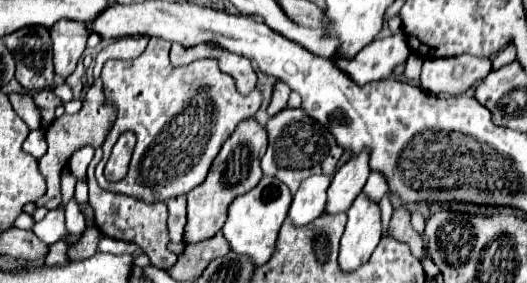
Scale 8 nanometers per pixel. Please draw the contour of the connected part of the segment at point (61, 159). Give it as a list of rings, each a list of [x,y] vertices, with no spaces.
[[[95,80],[91,84],[91,88],[87,90],[87,96],[83,100],[83,106],[77,114],[63,114],[59,118],[53,120],[53,124],[47,128],[47,152],[45,156],[39,160],[39,170],[47,182],[47,192],[41,200],[37,200],[37,206],[45,206],[45,208],[57,208],[59,202],[61,202],[61,192],[59,192],[59,178],[61,178],[61,170],[67,166],[71,154],[87,144],[91,144],[93,148],[99,148],[113,124],[113,118],[115,116],[115,110],[105,102],[105,96],[103,96],[103,86],[101,86],[101,80]]]

